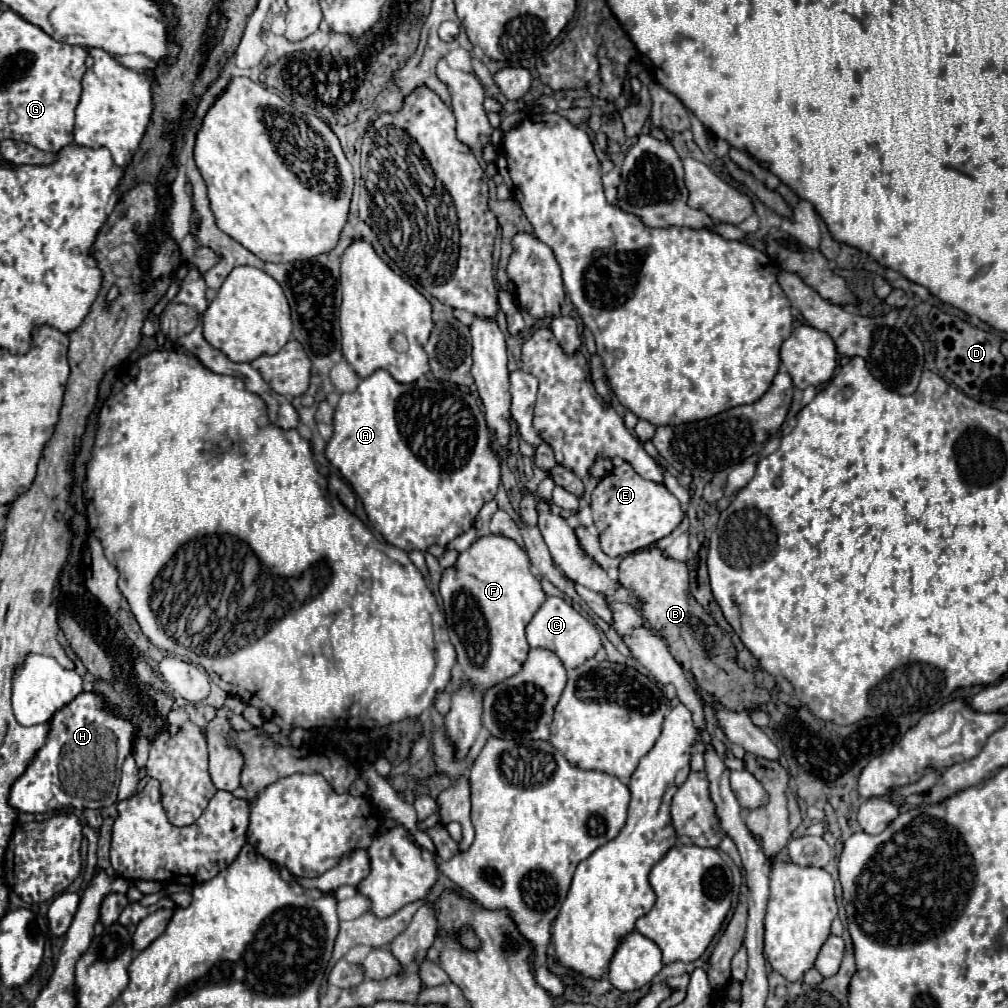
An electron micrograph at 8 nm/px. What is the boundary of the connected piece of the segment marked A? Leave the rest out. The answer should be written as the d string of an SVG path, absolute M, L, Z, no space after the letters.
M379 369L373 375L361 379L359 387L353 393L343 393L341 395L339 405L335 409L335 417L333 417L333 427L335 427L335 433L333 433L331 441L327 443L325 457L351 483L351 487L355 489L355 493L363 501L363 507L365 507L365 511L369 515L369 521L371 521L373 529L377 529L385 537L387 543L391 543L391 545L395 545L395 547L399 547L403 551L427 551L427 547L431 547L431 545L445 547L451 539L455 539L457 535L461 535L461 533L465 533L465 531L469 531L473 527L479 509L487 501L491 501L495 497L495 493L497 493L497 487L499 487L499 481L501 481L499 459L489 447L491 433L489 433L487 425L485 425L485 415L479 409L477 399L471 393L467 393L465 389L457 387L457 385L441 383L441 381L429 381L425 377L421 377L415 383L405 385L405 383L397 383L387 371Z

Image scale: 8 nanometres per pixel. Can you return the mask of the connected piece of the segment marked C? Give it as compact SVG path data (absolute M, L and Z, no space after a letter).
M547 597L543 601L543 605L537 609L537 613L527 625L527 641L531 647L547 647L555 651L555 655L559 655L559 659L567 669L583 665L587 659L595 657L597 649L601 647L601 637L597 627L561 597Z

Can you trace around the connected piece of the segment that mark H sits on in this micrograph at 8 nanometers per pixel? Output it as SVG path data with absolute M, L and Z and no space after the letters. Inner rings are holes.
M81 693L51 717L49 727L51 729L49 729L45 745L35 753L25 773L17 777L15 783L11 785L9 805L19 813L32 814L53 811L51 803L55 803L57 809L103 809L103 807L113 805L117 801L117 789L119 789L119 779L121 779L119 757L125 757L131 753L133 741L137 737L135 725L127 719L115 717L97 693ZM59 761L65 761L65 791L61 787Z

